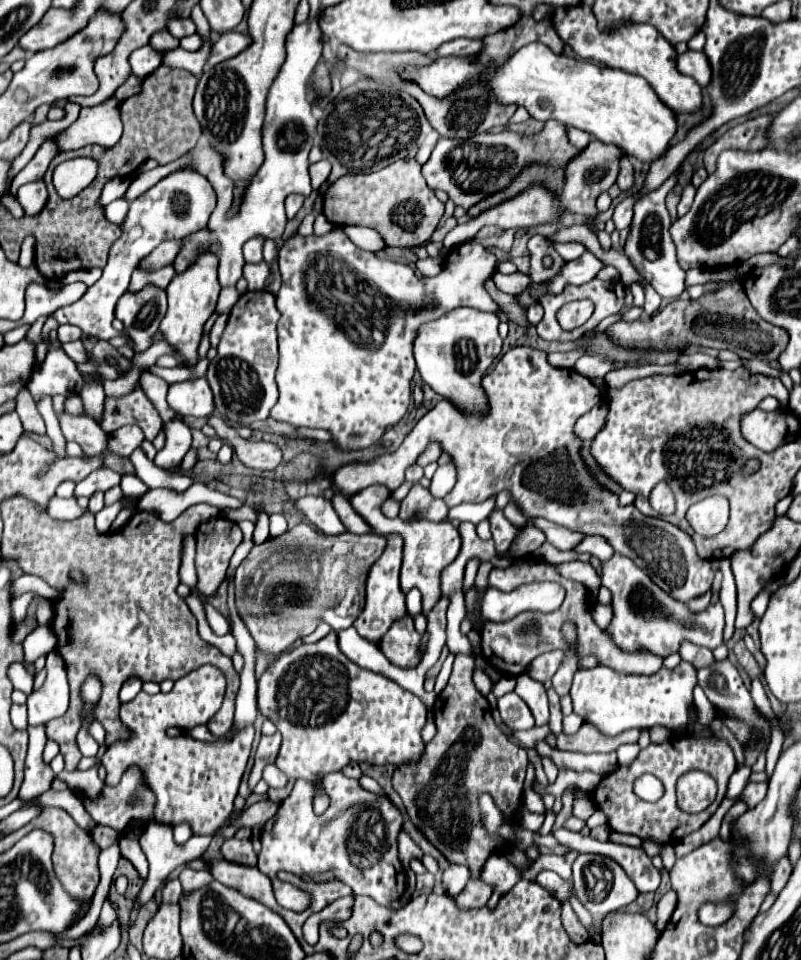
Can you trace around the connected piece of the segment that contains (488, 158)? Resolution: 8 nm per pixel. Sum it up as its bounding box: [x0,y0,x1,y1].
[422,121,578,207]

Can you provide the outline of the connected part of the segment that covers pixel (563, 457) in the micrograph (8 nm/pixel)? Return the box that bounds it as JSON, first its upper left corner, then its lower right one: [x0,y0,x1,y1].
[334,347,714,603]

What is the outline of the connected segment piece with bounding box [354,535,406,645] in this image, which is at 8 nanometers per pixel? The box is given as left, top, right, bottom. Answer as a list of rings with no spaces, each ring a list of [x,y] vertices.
[[[384,535],[386,537],[386,549],[380,555],[380,561],[376,561],[366,579],[366,605],[360,613],[360,617],[354,621],[356,631],[376,645],[384,637],[384,633],[390,629],[390,621],[396,621],[406,614],[405,594],[400,589],[400,563],[402,563],[402,537],[400,535]]]

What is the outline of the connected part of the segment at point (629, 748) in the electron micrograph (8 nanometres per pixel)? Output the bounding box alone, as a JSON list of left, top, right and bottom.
[618,743,640,766]

